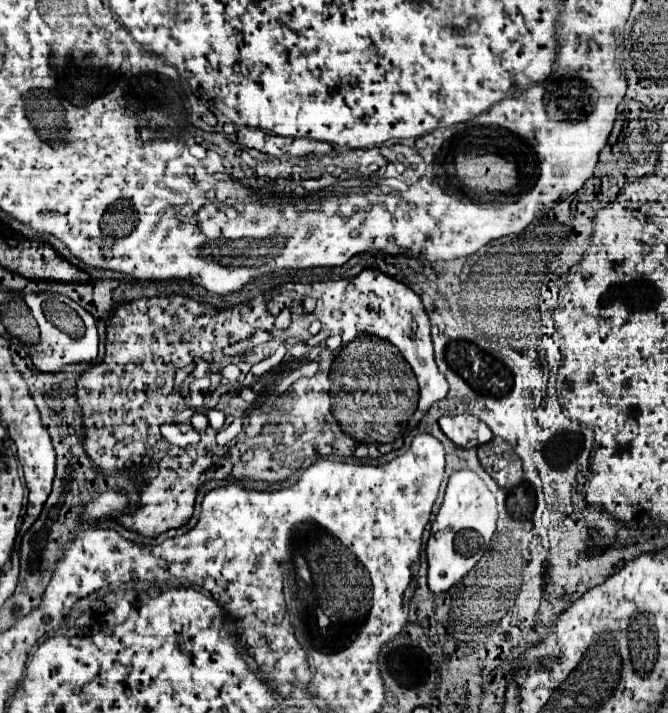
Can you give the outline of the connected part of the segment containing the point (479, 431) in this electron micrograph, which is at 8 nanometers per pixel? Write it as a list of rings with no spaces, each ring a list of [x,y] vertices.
[[[473,415],[441,417],[439,427],[457,447],[463,447],[463,449],[473,449],[493,439],[491,429]]]

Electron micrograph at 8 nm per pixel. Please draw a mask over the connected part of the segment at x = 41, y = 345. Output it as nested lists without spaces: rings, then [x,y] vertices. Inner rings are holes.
[[[81,311],[85,323],[85,335],[81,339],[71,339],[67,333],[51,325],[45,315],[37,313],[37,323],[41,327],[41,341],[33,347],[33,365],[43,373],[59,373],[61,369],[75,363],[91,363],[97,359],[97,325],[89,311]]]

